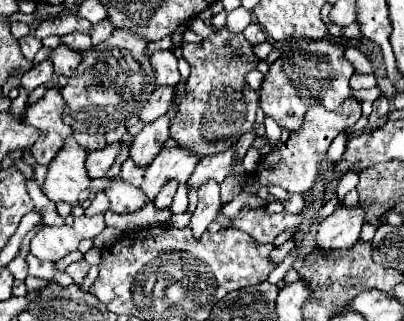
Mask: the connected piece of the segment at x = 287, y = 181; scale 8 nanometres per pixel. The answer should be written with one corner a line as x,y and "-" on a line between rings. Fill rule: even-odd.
349,99
345,101
337,111
327,111
321,109
321,105
309,109
309,113
305,115
305,125
301,127
301,133
295,133
293,137
289,137
281,149
271,151
269,155
265,155
257,167
257,171
253,173
255,179
267,187
267,185
279,185
289,193
305,193
311,189
311,185
317,181
319,177
319,169
321,163
327,155
327,149
331,145
331,141
345,131
347,127
353,127
357,123
357,119
361,117
361,103
357,99

